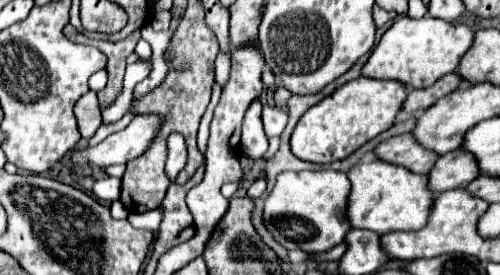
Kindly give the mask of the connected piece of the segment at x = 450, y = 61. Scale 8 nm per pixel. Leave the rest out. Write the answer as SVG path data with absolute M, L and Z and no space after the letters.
M403 16L381 36L377 48L365 62L361 76L373 80L397 80L407 88L425 88L441 76L455 72L471 42L473 32L465 24L449 24L431 16L423 16L419 20Z

